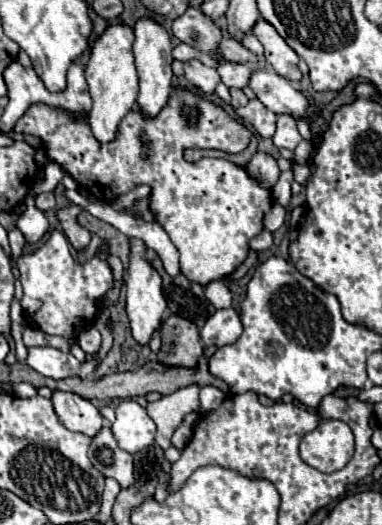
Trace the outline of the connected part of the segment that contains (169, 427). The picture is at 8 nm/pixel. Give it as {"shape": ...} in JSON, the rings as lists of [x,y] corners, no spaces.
{"shape":[[[190,384],[190,386],[178,388],[176,392],[172,392],[168,396],[162,396],[158,402],[148,404],[148,408],[146,408],[148,416],[158,426],[156,444],[160,448],[164,448],[164,450],[170,448],[170,438],[172,438],[174,430],[180,426],[184,414],[198,408],[198,392],[200,392],[200,386]]]}

